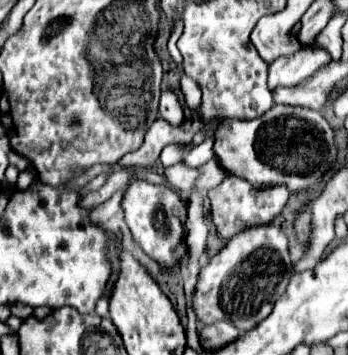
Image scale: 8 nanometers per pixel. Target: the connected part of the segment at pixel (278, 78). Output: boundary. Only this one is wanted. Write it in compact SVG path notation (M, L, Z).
M315 42L301 44L291 56L283 56L269 66L269 90L275 86L295 86L331 62L331 54Z

